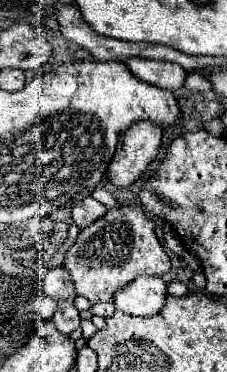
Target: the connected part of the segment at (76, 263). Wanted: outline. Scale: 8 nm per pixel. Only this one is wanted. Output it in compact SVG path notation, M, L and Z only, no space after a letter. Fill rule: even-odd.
M125 203L117 209L109 209L103 219L79 231L77 241L65 253L65 261L75 293L83 295L93 305L103 301L113 303L113 293L141 275L163 277L171 271L169 257L155 235L155 223L149 221L139 207L129 207Z

